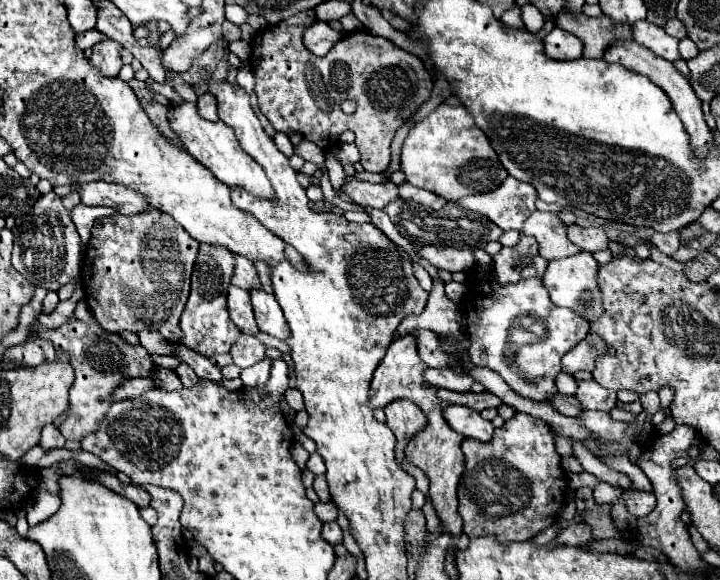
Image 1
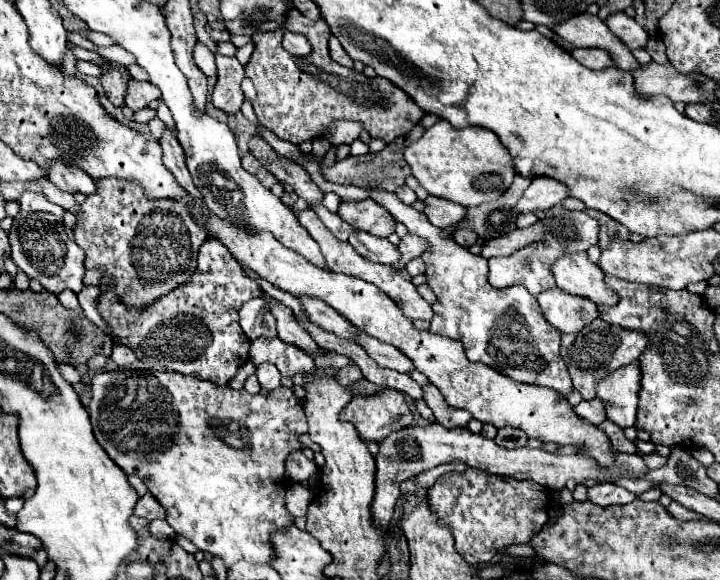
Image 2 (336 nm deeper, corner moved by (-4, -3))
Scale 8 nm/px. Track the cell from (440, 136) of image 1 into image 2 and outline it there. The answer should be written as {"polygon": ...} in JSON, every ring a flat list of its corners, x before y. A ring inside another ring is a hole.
{"polygon":[[438,120,418,142,410,144,404,158,410,164,412,174,432,196,452,200,466,208,500,198,516,176,512,156,500,146,496,134,476,126,456,130,446,120]]}

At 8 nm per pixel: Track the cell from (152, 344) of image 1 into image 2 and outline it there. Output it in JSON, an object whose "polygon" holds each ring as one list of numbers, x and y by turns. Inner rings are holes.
{"polygon":[[20,210,14,216,8,238,12,246,12,260,28,274,28,278,38,280,46,290,54,294,60,294,66,288,80,292,84,276,84,250,74,242,72,230,64,226,56,216,46,212,24,214,24,210]]}

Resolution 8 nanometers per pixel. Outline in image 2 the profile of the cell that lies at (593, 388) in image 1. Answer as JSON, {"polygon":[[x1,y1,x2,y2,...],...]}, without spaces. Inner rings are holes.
{"polygon":[[632,362,608,374,596,388,596,396,602,398,606,406,608,420,612,420,620,428,634,426,636,422,640,378,640,364]]}

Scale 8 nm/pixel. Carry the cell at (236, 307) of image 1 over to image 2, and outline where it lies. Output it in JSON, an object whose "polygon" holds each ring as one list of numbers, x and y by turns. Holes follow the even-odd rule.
{"polygon":[[252,298,240,308,240,326,250,340,256,340,260,336,276,336,276,318,268,310,264,298]]}

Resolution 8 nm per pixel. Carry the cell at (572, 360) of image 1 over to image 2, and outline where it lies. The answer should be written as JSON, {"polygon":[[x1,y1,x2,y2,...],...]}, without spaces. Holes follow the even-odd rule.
{"polygon":[[596,318,584,330,576,334,562,334,562,346,560,346,560,356,566,362,566,368,572,376,574,390,582,394,584,400,592,400,596,396,596,384,610,372,634,362,640,358,640,354,648,346,648,336,636,330,626,330,620,326,612,326,604,322,602,318]]}

